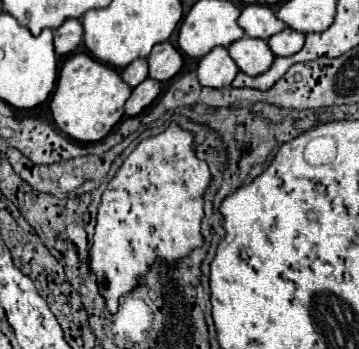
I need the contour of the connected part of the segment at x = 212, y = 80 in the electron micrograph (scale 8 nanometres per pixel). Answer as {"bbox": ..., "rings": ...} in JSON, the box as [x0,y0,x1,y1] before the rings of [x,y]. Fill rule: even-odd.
{"bbox":[197,48,239,90],"rings":[[[213,48],[207,56],[199,60],[199,66],[197,66],[199,82],[205,88],[215,88],[215,90],[227,88],[231,86],[237,74],[239,74],[239,68],[231,60],[225,48]]]}

